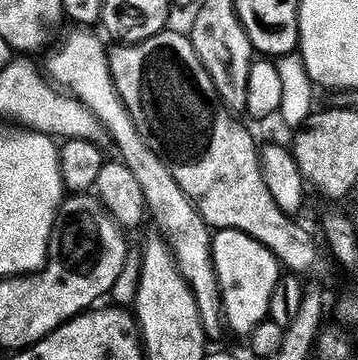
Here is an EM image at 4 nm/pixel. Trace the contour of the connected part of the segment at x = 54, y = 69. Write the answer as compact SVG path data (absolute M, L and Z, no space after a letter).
M75 28L75 33L70 33L58 45L58 50L47 59L44 64L45 72L49 80L53 82L59 90L69 91L77 97L83 105L86 105L97 115L98 121L101 122L105 132L110 133L118 147L121 162L134 174L138 184L142 187L144 193L145 206L149 216L156 223L159 231L157 233L170 249L177 259L177 267L183 279L189 283L197 303L197 310L200 312L200 321L204 325L206 338L209 342L220 340L226 335L225 313L223 311L222 293L219 290L219 279L216 275L213 255L213 236L211 228L205 223L203 217L198 213L198 208L192 200L179 187L172 177L171 171L162 159L153 151L148 143L145 134L141 131L139 124L134 120L132 113L129 112L120 95L117 94L116 84L113 83L112 71L110 70L110 54L107 47L102 46L103 38L92 33L89 28Z

